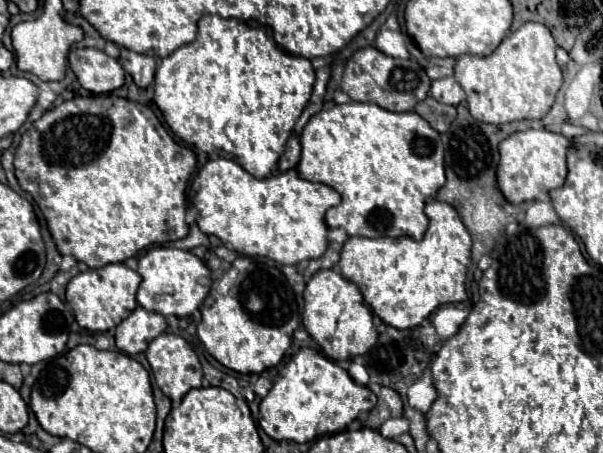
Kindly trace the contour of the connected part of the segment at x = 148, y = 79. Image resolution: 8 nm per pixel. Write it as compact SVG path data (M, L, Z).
M121 48L119 64L125 68L125 72L129 72L133 76L133 80L139 88L147 88L155 78L157 60L151 58L151 56L137 54L137 52L131 52L127 48Z

